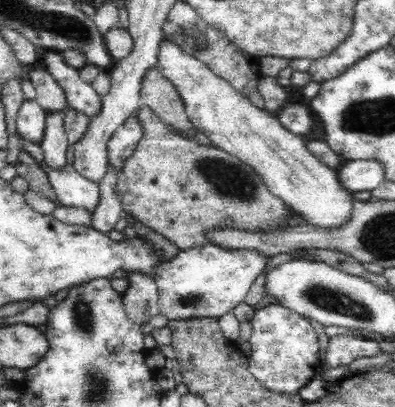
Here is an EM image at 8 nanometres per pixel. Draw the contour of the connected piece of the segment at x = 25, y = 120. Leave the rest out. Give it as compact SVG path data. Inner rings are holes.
M26 99L21 103L17 114L18 136L33 144L39 144L44 137L45 110L37 100Z

